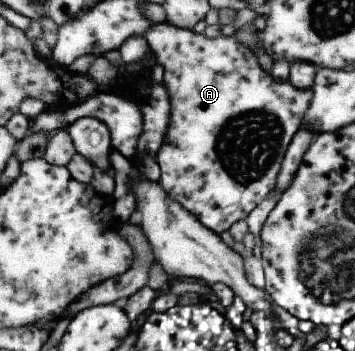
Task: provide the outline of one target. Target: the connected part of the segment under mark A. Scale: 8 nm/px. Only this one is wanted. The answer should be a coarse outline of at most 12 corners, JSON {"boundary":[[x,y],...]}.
{"boundary":[[154,23],[158,184],[220,235],[275,189],[314,92]]}

